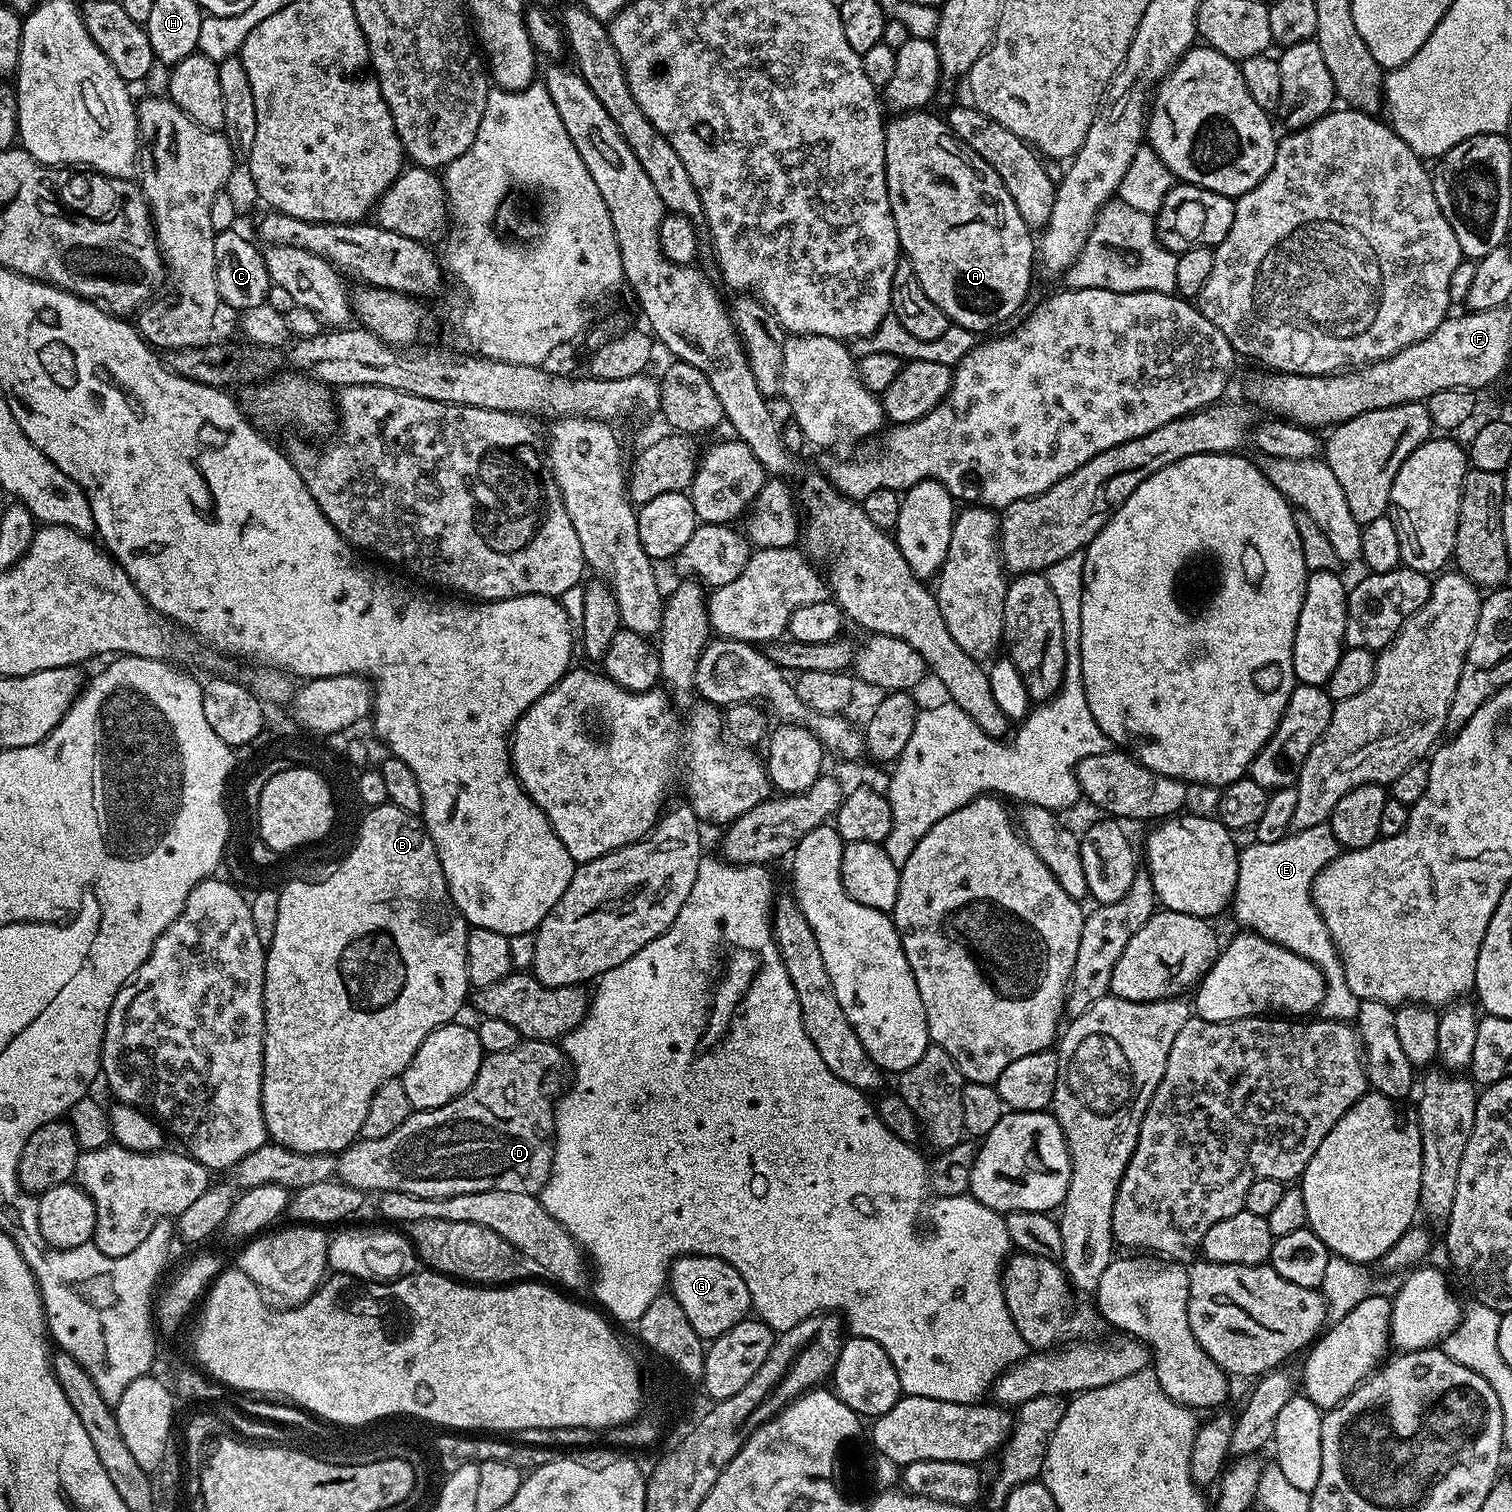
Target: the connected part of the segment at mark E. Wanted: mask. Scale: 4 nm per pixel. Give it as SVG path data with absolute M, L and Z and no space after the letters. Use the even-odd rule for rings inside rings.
M1325 822L1318 826L1310 826L1306 830L1289 832L1278 842L1258 844L1249 843L1248 849L1240 852L1240 865L1238 866L1238 882L1236 892L1232 896L1231 911L1236 911L1236 920L1244 930L1251 930L1257 936L1266 938L1302 958L1306 958L1324 976L1326 994L1322 998L1318 1009L1319 1015L1326 1020L1355 1021L1360 1001L1346 984L1346 974L1340 961L1338 950L1330 938L1330 930L1326 930L1326 922L1321 918L1320 912L1312 901L1312 883L1317 874L1328 865L1328 861L1340 855L1340 843L1334 838L1331 823Z

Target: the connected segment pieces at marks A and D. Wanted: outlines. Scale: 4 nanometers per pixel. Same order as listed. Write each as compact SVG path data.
M904 110L896 117L887 121L884 129L884 149L886 150L886 186L888 187L888 197L890 198L890 210L894 218L894 226L898 230L900 239L900 250L903 259L910 262L914 274L918 274L918 282L922 282L922 290L938 310L947 314L949 321L957 324L958 327L965 327L966 330L975 334L984 334L987 328L992 328L995 324L1000 324L1003 320L1008 320L1024 304L1024 299L1028 296L1028 291L1032 288L1032 260L1037 259L1038 248L1034 243L1033 233L1022 222L1022 214L1018 214L1018 206L1014 206L1014 198L1010 198L1010 190L1002 186L1002 178L970 146L966 146L953 134L948 125L947 119L935 116L929 110Z
M521 1039L520 1044L514 1046L514 1050L506 1050L506 1054L487 1054L484 1061L481 1062L478 1074L471 1086L458 1098L446 1102L446 1106L413 1111L412 1115L406 1118L406 1122L402 1122L402 1126L398 1126L398 1130L394 1130L394 1134L386 1134L386 1138L374 1138L373 1140L360 1138L349 1144L338 1156L338 1179L346 1186L354 1186L354 1190L365 1194L401 1192L402 1194L414 1194L418 1198L437 1200L438 1198L450 1198L454 1194L474 1194L486 1190L514 1190L514 1194L536 1196L550 1178L556 1149L556 1101L565 1091L569 1076L570 1065L563 1047L550 1040Z

